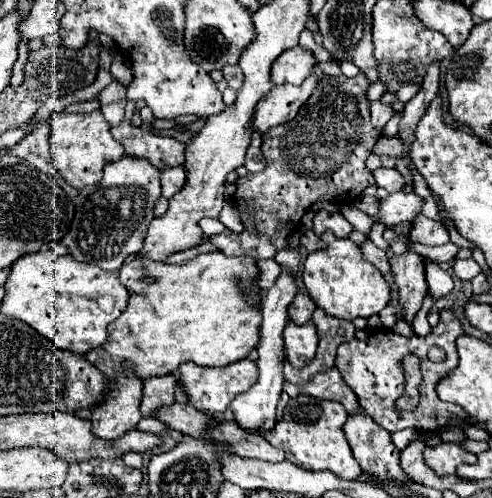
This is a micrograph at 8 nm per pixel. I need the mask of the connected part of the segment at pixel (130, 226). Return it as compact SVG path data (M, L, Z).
M128 154L106 164L104 178L90 188L82 188L72 200L76 216L70 224L70 232L62 240L68 246L70 256L100 266L102 270L118 272L124 258L142 248L146 228L154 220L154 206L162 196L160 174L160 168L156 168L148 158Z

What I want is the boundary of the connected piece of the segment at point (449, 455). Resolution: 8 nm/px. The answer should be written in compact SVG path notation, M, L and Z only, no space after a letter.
M440 442L438 446L428 446L424 450L424 460L438 476L446 476L454 474L458 464L474 464L476 454L464 450L458 442Z

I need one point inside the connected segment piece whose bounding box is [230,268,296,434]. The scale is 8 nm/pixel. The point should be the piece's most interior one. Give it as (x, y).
(255, 410)

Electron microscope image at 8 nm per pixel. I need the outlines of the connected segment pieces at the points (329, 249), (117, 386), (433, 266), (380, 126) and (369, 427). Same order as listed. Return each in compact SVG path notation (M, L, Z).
M324 232L322 242L326 248L308 254L302 272L302 280L316 306L328 316L350 322L354 318L370 318L372 314L378 314L382 308L386 308L390 302L388 282L378 268L362 260L362 254L358 254L358 244L348 238L336 238L332 232Z
M124 364L126 376L110 386L110 400L98 404L92 410L92 434L102 440L118 440L126 432L134 430L142 420L140 400L142 400L142 380L130 376L130 366Z
M424 260L424 266L426 266L426 282L428 282L428 292L432 296L432 300L440 300L442 296L446 296L452 288L454 288L454 282L452 282L452 276L442 270L436 262L432 260Z
M382 102L372 104L372 126L376 130L380 130L380 136L384 136L382 130L384 130L384 126L390 118L392 118L392 110L390 110L388 104L382 104Z
M360 412L358 416L348 416L346 438L364 472L370 472L382 482L412 482L400 466L400 452L392 444L390 432L380 428L368 414Z

